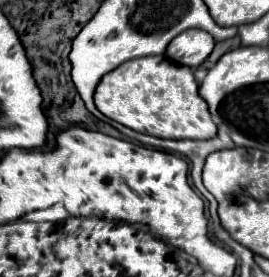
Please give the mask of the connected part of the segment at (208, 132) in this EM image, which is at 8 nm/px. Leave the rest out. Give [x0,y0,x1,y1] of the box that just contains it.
[94,55,216,139]

